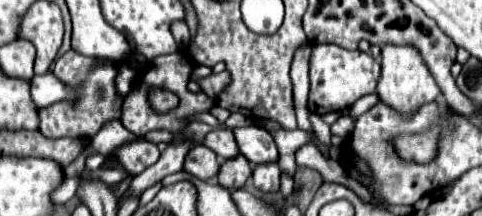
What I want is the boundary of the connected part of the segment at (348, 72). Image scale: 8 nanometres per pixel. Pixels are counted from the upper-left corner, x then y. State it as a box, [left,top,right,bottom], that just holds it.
[308,44,380,114]

